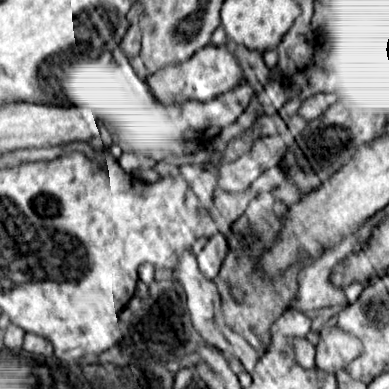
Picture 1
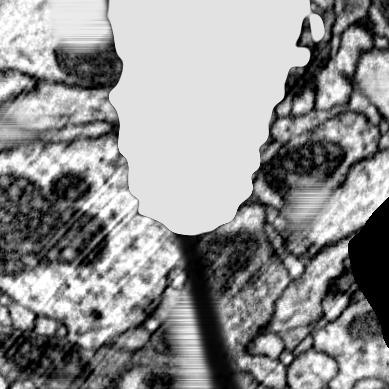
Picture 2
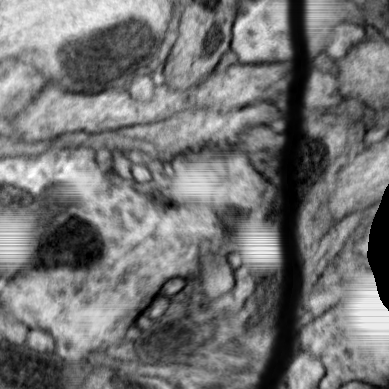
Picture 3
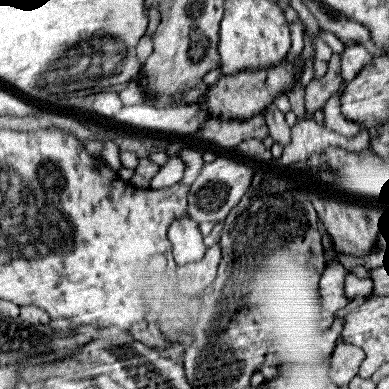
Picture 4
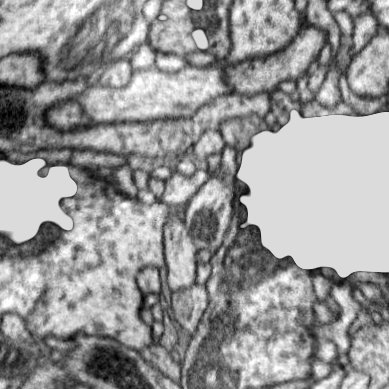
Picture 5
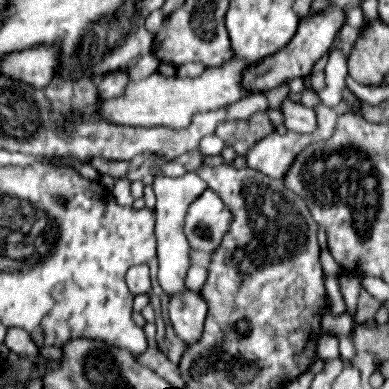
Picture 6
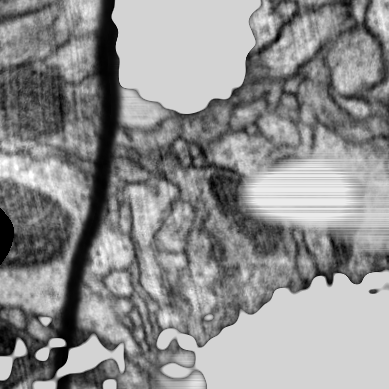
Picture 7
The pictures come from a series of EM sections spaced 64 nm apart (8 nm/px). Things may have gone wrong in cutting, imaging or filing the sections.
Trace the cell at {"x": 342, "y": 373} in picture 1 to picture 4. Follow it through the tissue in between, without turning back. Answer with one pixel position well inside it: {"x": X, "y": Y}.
{"x": 362, "y": 388}

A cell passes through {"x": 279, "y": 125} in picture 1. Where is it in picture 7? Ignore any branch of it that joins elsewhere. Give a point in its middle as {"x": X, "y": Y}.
{"x": 202, "y": 129}

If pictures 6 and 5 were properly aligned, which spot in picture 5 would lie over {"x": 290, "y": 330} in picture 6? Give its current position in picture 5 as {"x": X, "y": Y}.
{"x": 279, "y": 333}

